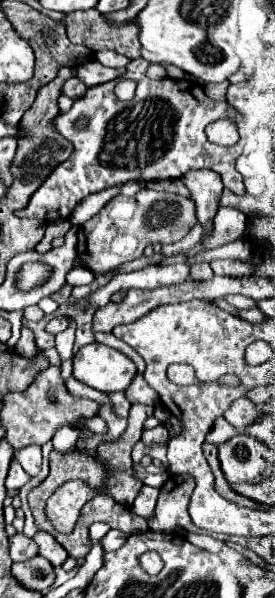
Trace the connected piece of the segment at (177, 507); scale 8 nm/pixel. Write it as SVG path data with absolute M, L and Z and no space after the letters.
M171 476L163 486L161 494L155 506L153 518L147 520L149 530L155 532L175 532L175 528L183 528L187 532L201 532L197 528L187 512L189 498L195 490L195 480L193 476Z

